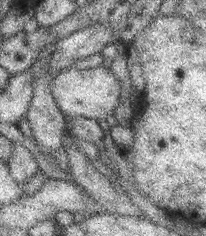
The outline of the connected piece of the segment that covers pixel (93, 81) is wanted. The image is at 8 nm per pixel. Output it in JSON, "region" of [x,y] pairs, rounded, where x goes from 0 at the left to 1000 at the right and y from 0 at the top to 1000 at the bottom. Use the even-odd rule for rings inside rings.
{"region":[[[471,275],[447,292],[374,297],[340,280],[296,292],[277,322],[248,339],[238,373],[296,483],[325,483],[340,496],[393,492],[461,513],[544,492],[558,458],[578,449],[578,411],[587,411],[578,343],[500,275]]]}

